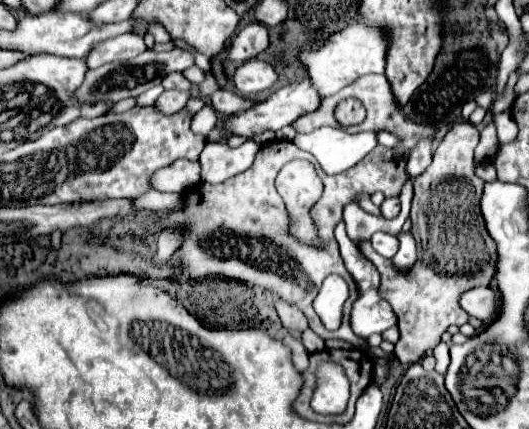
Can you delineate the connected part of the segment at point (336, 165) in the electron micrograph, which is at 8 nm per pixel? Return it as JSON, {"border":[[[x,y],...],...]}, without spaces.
{"border":[[[317,128],[311,134],[297,134],[293,138],[297,148],[315,156],[327,174],[339,174],[355,166],[377,146],[375,132],[349,134],[341,128]]]}

